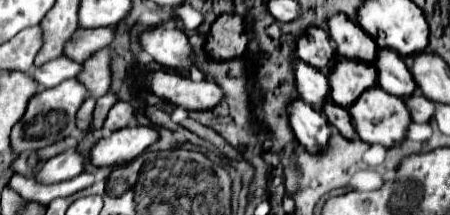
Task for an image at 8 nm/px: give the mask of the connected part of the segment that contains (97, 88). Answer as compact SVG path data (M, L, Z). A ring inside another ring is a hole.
M102 49L102 51L94 53L90 59L86 59L84 71L78 75L78 79L86 85L86 89L92 93L92 97L106 95L112 87L108 49Z

